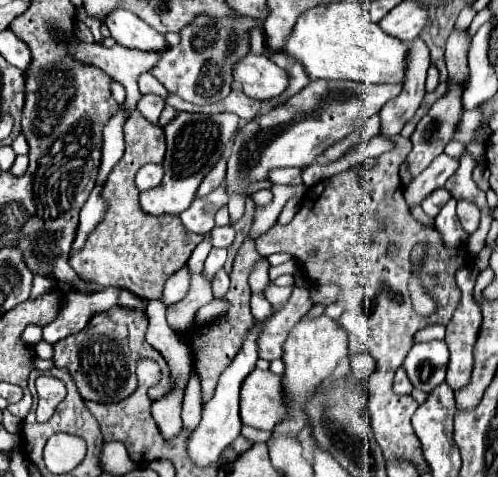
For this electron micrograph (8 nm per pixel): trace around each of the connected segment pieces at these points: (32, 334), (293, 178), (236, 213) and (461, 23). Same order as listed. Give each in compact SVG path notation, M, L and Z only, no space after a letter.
M28 324L26 330L24 330L24 334L22 334L22 340L24 340L26 344L36 344L36 342L40 342L40 340L42 340L42 326L38 326L38 324Z
M280 168L280 170L274 170L274 172L270 172L270 182L272 184L290 184L290 186L302 184L300 168Z
M232 196L228 200L228 208L230 208L230 224L234 226L242 218L242 214L244 214L244 198Z
M466 6L466 8L460 12L460 16L458 16L458 20L456 20L456 28L458 28L458 32L464 32L464 30L470 26L474 14L476 14L476 12L472 10L472 6Z

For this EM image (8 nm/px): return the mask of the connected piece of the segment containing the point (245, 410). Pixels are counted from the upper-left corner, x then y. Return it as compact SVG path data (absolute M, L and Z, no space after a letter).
M254 368L242 382L240 388L240 418L242 424L272 430L274 424L286 414L284 394L280 386L280 376L270 370Z

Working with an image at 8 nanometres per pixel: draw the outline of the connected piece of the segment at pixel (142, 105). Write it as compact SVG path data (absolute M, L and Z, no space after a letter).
M146 94L146 96L142 96L140 102L138 102L138 110L140 110L152 124L158 124L160 112L162 112L164 104L166 104L166 102L164 102L160 96L156 96L156 94Z

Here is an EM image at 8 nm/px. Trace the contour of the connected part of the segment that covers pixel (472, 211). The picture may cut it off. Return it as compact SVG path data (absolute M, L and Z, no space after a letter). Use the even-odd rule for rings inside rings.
M460 198L458 200L458 218L466 234L474 234L478 224L480 224L480 210L474 202Z

